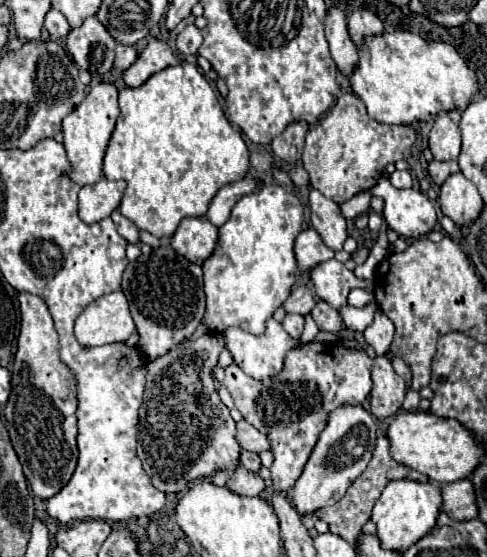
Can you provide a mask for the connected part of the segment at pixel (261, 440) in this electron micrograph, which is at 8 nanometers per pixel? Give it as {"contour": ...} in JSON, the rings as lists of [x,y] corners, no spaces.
{"contour":[[[239,421],[237,423],[237,441],[243,449],[247,451],[269,451],[269,439],[265,433],[261,433],[259,429],[255,429],[253,425],[249,425],[247,421]]]}

